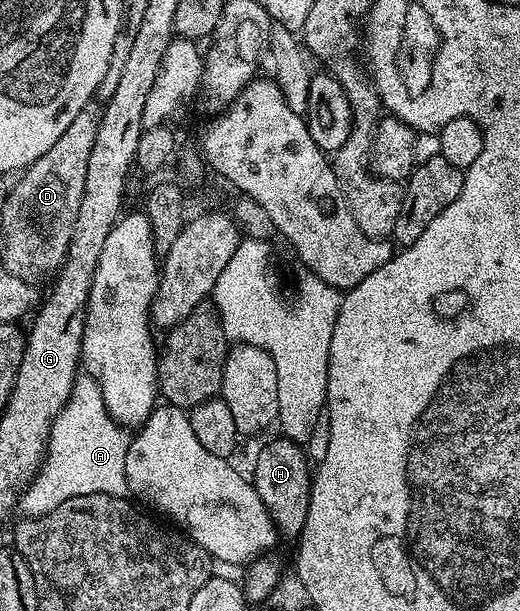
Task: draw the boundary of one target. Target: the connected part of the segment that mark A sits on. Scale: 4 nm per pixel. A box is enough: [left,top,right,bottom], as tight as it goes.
[18,372,130,518]

